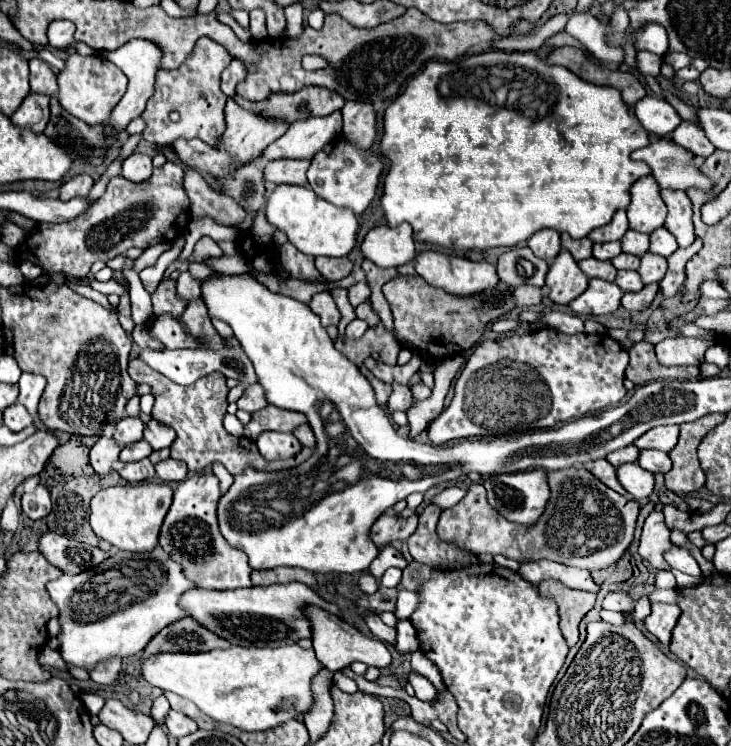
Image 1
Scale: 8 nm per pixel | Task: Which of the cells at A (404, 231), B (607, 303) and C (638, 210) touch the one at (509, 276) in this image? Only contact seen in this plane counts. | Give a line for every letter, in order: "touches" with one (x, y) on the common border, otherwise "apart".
A: apart
B: apart
C: apart

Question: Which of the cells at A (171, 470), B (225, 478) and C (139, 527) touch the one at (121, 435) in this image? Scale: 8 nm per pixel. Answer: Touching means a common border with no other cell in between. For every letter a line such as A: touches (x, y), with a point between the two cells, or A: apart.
A: apart
B: apart
C: apart

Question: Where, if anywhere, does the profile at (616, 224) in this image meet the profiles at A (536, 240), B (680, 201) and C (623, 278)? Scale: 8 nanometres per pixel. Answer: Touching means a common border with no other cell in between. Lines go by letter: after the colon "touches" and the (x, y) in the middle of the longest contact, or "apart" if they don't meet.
A: apart
B: apart
C: apart

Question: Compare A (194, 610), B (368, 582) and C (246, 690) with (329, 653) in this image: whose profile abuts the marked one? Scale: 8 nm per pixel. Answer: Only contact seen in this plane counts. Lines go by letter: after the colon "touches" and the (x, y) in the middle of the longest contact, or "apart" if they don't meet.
A: touches (320, 607)
B: apart
C: touches (316, 657)

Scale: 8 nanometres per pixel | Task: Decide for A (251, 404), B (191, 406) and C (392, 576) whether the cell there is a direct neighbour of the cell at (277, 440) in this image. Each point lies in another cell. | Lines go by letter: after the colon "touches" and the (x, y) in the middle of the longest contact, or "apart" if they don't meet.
A: apart
B: touches (276, 459)
C: apart

